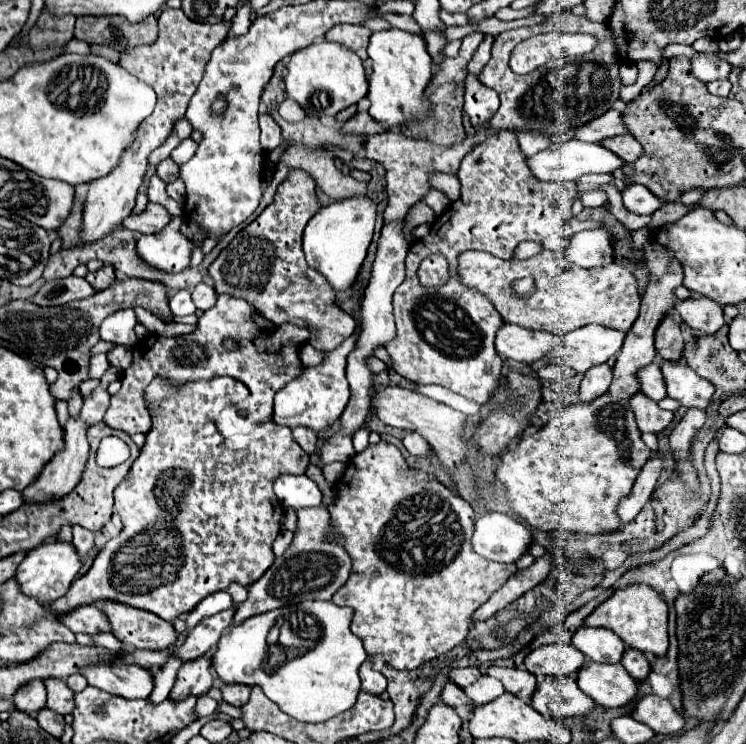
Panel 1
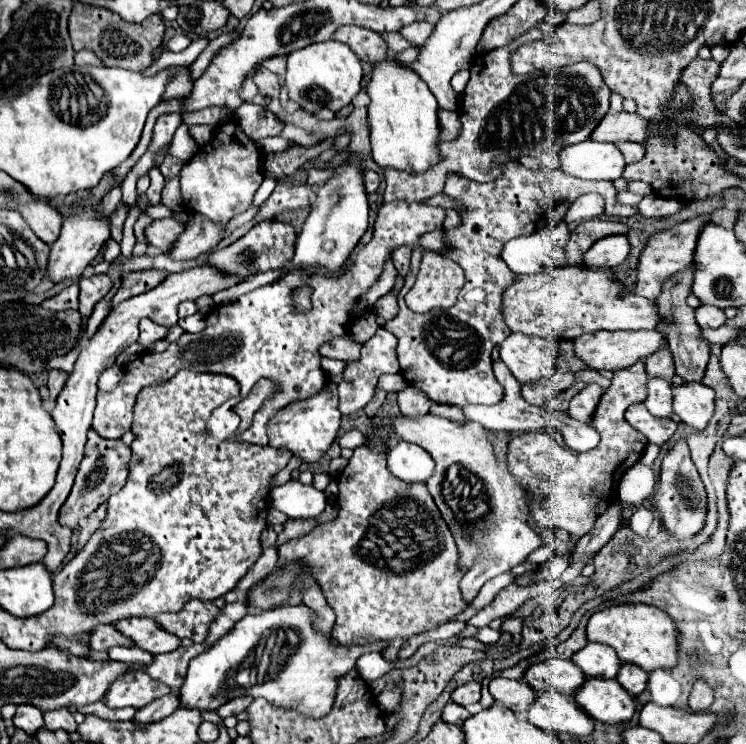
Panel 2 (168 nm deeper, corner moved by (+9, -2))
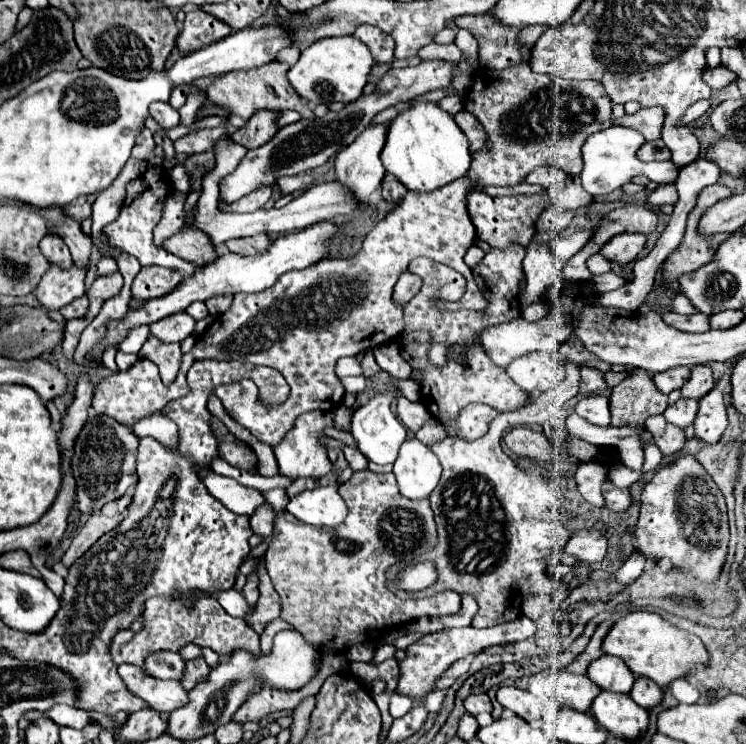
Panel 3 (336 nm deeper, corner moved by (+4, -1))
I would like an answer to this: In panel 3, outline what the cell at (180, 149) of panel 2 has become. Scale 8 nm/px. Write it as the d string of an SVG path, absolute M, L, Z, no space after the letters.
M190 95L186 105L180 107L180 125L184 127L192 127L196 123L196 117L198 117L198 109L202 105L204 97L202 95Z

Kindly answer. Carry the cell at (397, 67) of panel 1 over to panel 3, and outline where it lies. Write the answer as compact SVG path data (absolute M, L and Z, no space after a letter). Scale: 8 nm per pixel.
M412 101L388 123L386 145L382 149L386 173L394 175L406 189L434 191L462 177L470 169L468 139L458 131L454 117L434 101Z

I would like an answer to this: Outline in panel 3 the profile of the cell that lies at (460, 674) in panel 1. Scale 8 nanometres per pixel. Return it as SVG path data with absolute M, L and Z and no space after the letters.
M486 693L470 695L468 699L464 699L464 707L470 715L476 715L480 711L492 711L492 703L490 703L490 697Z

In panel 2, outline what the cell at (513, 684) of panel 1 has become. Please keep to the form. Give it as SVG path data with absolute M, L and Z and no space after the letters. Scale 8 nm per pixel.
M493 678L489 684L489 694L495 698L495 702L507 706L515 714L523 714L537 698L529 684L525 684L523 680L519 682L507 678Z

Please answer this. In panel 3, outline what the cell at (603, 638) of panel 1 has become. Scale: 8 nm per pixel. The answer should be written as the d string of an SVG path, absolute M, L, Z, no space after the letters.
M606 653L590 663L588 677L594 683L598 683L600 689L616 691L616 693L630 693L630 687L634 683L634 675L626 667L626 663Z

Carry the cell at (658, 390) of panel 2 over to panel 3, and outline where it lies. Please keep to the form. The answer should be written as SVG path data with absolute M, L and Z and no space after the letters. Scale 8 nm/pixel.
M680 397L674 405L668 405L666 411L662 413L664 419L672 425L678 425L678 427L686 427L694 421L694 415L698 411L698 401L696 399L684 399Z

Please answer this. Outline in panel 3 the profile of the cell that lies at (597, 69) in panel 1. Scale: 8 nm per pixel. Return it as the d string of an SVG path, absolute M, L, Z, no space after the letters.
M520 61L504 71L478 71L466 91L464 109L478 119L488 135L486 147L472 153L472 165L464 175L476 189L488 185L514 187L522 183L532 169L542 165L554 165L568 175L580 173L580 147L588 135L612 125L612 101L602 83L594 79L562 79L562 87L558 87L554 77L534 73L528 61Z

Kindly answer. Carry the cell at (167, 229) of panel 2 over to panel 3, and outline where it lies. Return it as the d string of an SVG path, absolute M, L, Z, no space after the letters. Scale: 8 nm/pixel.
M190 227L180 229L176 235L168 237L164 241L164 249L172 255L182 257L184 261L192 261L196 265L208 263L210 259L216 259L216 251L210 243L210 239L206 239L206 233Z

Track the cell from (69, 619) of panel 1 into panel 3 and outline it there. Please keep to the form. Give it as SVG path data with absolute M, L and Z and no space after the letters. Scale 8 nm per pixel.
M198 595L194 607L184 607L178 603L178 599L148 599L143 611L143 629L140 633L134 633L130 641L126 641L120 651L112 657L116 665L120 663L134 663L144 667L146 655L158 651L158 649L168 649L168 651L178 651L186 643L196 643L198 647L210 647L214 649L222 659L228 655L232 649L248 649L252 653L260 653L260 637L256 631L252 631L242 619L228 615L220 603L216 601L214 595Z

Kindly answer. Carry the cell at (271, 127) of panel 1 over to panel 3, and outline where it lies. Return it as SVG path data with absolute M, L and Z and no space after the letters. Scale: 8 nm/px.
M284 109L284 111L278 111L278 113L280 113L280 117L278 117L278 121L276 121L278 129L282 129L282 127L286 127L286 125L290 125L290 123L300 121L300 115L298 115L296 111L288 111L288 109Z

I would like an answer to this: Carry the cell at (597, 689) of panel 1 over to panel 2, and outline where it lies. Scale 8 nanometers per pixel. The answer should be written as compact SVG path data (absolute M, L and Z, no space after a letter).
M587 678L577 690L575 702L595 720L603 724L629 722L635 714L635 700L617 684L617 680Z

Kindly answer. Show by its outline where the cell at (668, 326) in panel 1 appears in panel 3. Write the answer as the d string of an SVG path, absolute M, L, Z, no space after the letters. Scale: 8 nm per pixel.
M672 367L668 371L656 373L654 375L654 383L662 393L668 395L672 389L680 389L686 383L688 377L690 377L690 369L688 367Z

